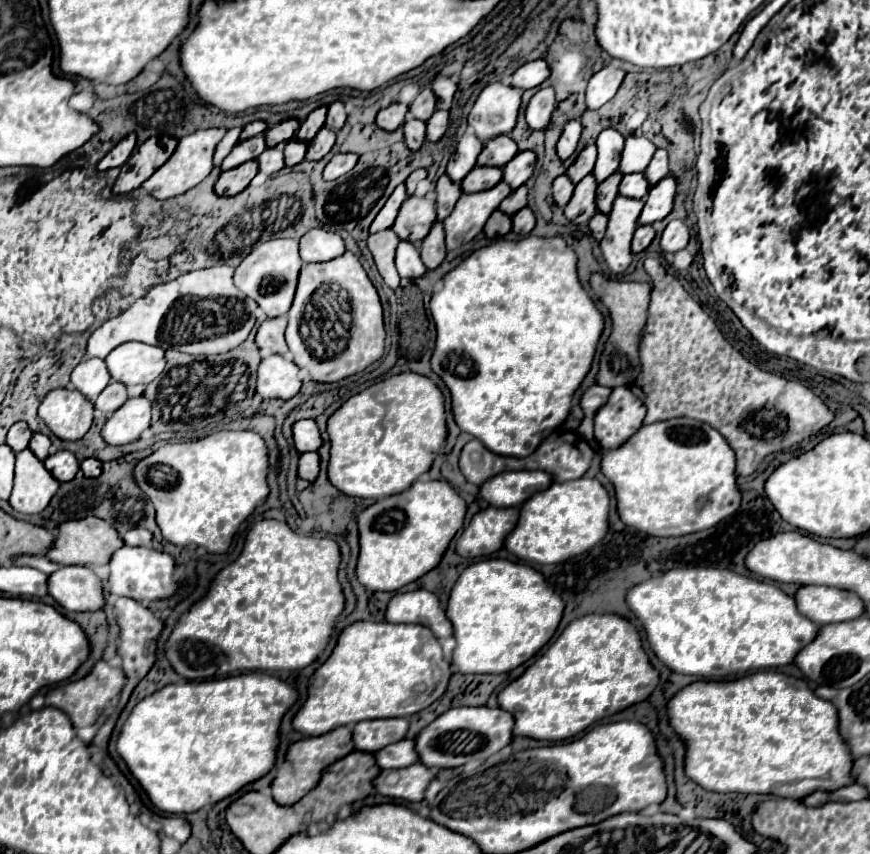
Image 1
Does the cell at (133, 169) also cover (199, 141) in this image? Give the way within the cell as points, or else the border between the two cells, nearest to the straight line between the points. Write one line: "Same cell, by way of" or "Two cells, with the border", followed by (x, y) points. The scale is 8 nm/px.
Two cells, with the border (142, 186), (173, 155), (178, 145), (178, 138)

